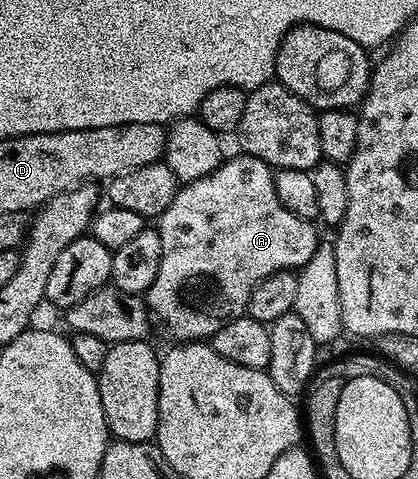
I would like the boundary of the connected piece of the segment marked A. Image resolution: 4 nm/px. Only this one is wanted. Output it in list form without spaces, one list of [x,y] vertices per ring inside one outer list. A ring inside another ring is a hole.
[[[238,155],[232,160],[231,157],[224,159],[213,174],[205,174],[205,178],[182,185],[173,202],[169,202],[166,210],[157,217],[163,257],[161,270],[157,270],[157,278],[145,299],[158,327],[160,324],[172,336],[172,341],[210,341],[221,326],[246,313],[249,298],[262,280],[269,278],[269,274],[303,268],[321,243],[312,221],[297,218],[281,206],[271,165],[256,156]]]

